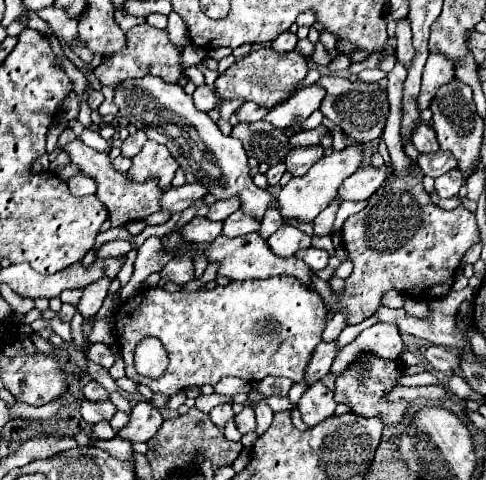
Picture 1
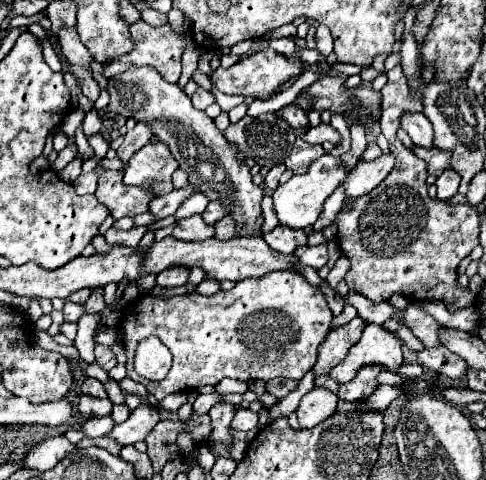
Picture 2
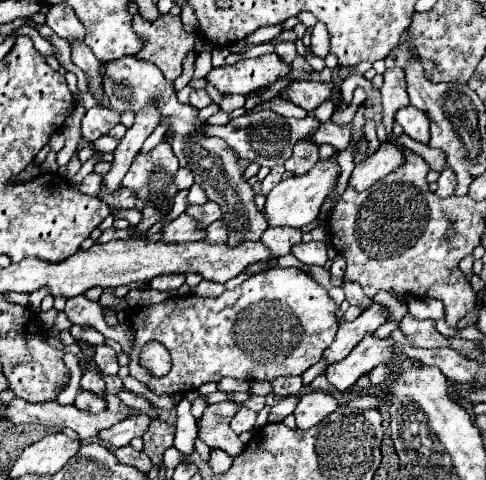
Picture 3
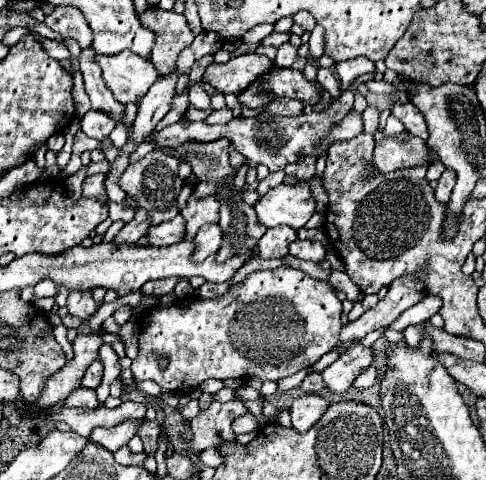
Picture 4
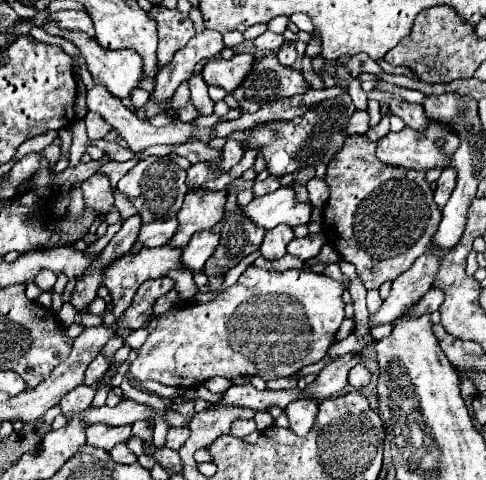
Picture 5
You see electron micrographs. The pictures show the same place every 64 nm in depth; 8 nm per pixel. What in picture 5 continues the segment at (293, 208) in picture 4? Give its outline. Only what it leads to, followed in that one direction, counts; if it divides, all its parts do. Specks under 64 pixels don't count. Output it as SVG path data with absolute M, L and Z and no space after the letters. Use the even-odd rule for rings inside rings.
M278 188L272 194L254 198L250 204L242 206L246 218L250 218L260 228L276 228L278 224L300 226L310 220L312 208L308 204L298 204L292 188Z

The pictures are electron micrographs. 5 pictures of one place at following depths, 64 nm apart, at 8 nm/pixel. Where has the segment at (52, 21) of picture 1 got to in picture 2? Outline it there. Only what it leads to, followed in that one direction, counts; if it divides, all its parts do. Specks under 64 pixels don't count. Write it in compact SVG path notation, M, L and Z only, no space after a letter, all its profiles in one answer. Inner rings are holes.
M62 28L58 34L58 40L62 44L62 52L68 58L70 64L76 64L80 68L90 68L92 66L92 54L88 48L80 42L78 32L74 28Z

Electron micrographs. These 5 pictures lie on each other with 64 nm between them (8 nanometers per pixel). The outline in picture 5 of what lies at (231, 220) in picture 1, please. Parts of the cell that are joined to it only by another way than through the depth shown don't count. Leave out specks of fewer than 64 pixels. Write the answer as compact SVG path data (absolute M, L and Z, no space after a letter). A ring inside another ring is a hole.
M210 230L196 232L188 242L188 246L182 250L182 256L180 256L182 266L190 272L200 272L204 268L204 262L212 256L216 244L218 244L218 234Z

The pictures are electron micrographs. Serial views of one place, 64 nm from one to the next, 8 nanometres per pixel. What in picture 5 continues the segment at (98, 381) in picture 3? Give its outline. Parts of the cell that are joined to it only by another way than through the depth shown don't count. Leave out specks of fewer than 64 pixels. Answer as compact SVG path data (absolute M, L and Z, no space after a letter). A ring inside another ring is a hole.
M98 354L96 360L92 360L92 364L88 366L88 374L84 378L84 384L88 384L88 386L96 384L96 380L104 376L104 372L108 370L108 366L110 366L110 360L104 354Z

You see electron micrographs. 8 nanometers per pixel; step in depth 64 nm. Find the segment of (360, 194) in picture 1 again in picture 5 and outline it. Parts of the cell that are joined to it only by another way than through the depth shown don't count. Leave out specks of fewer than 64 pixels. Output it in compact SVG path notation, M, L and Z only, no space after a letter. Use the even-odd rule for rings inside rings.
M428 124L428 128L424 132L416 132L412 128L404 128L400 132L388 132L384 138L378 140L378 150L376 156L390 166L402 166L402 168L412 168L412 170L432 170L432 168L450 168L448 164L448 156L452 156L452 152L456 152L456 144L460 144L460 140L456 140L456 136L452 136L452 132L448 132L448 128L440 128L440 124ZM436 140L444 140L444 148L436 148Z

